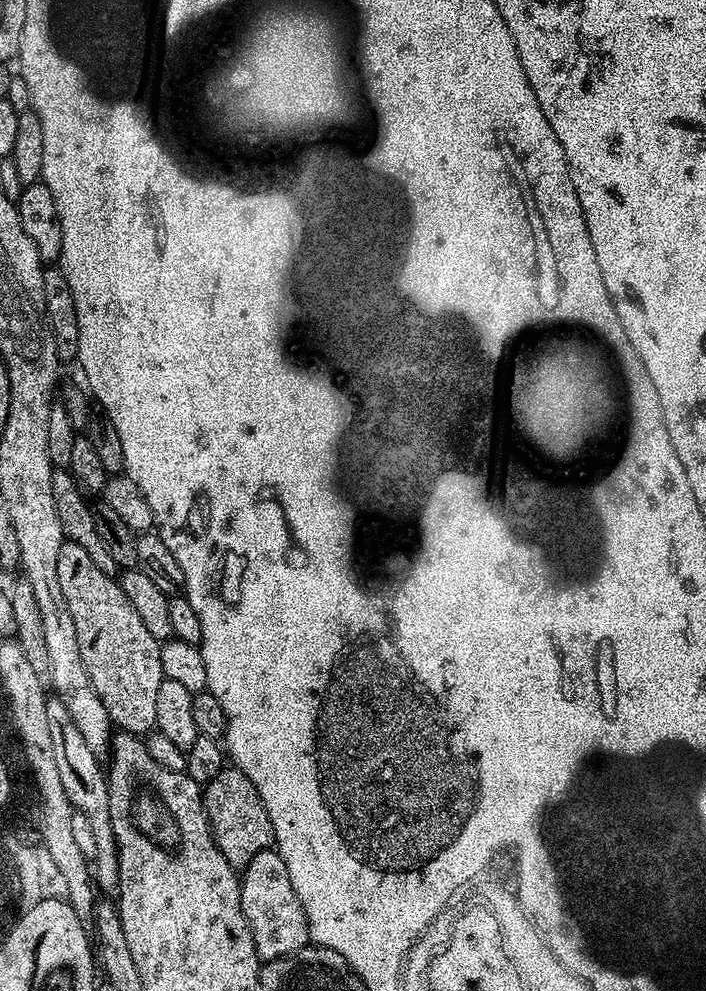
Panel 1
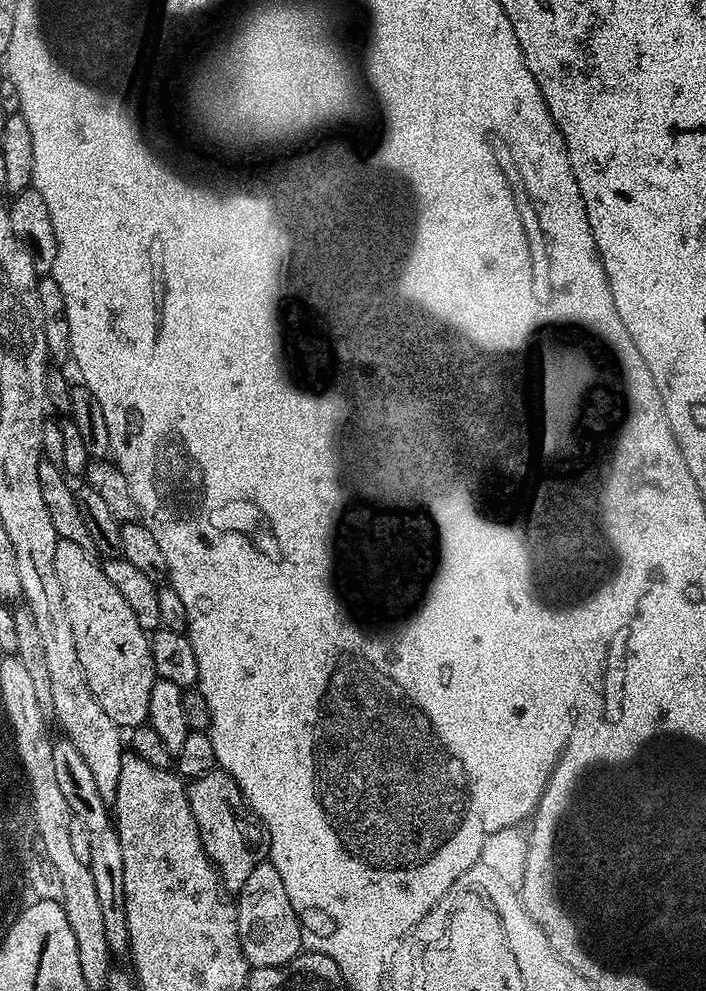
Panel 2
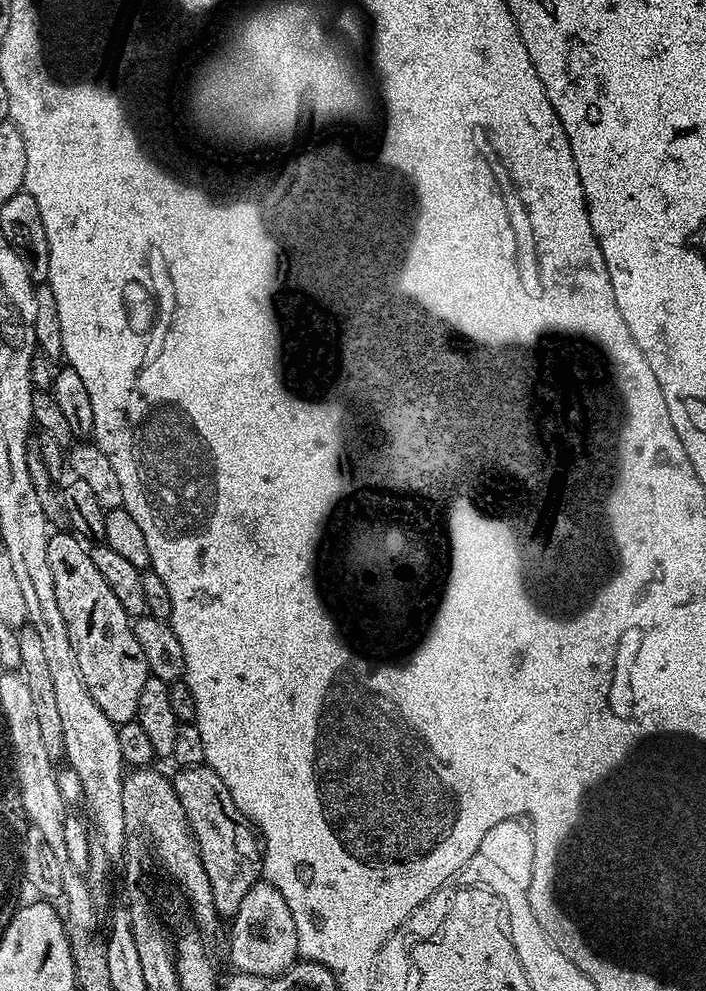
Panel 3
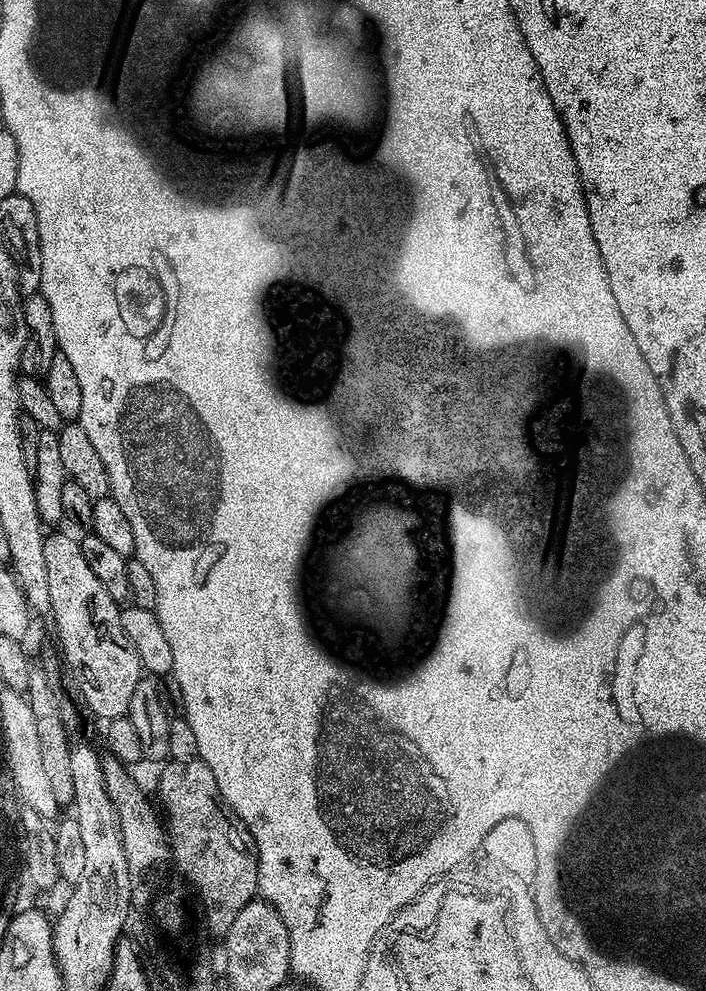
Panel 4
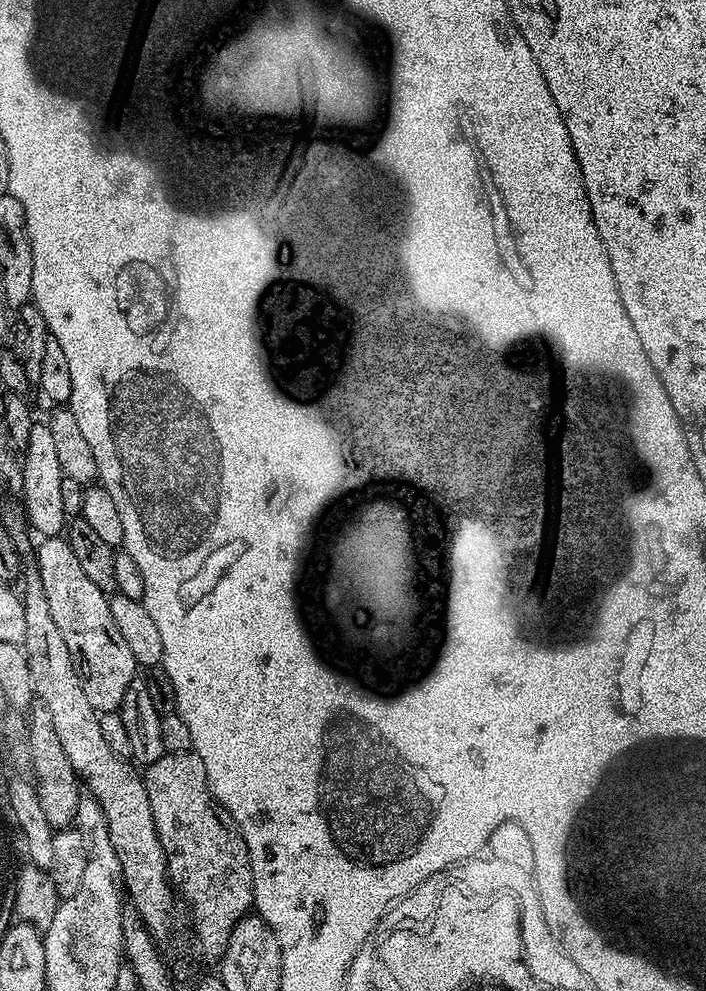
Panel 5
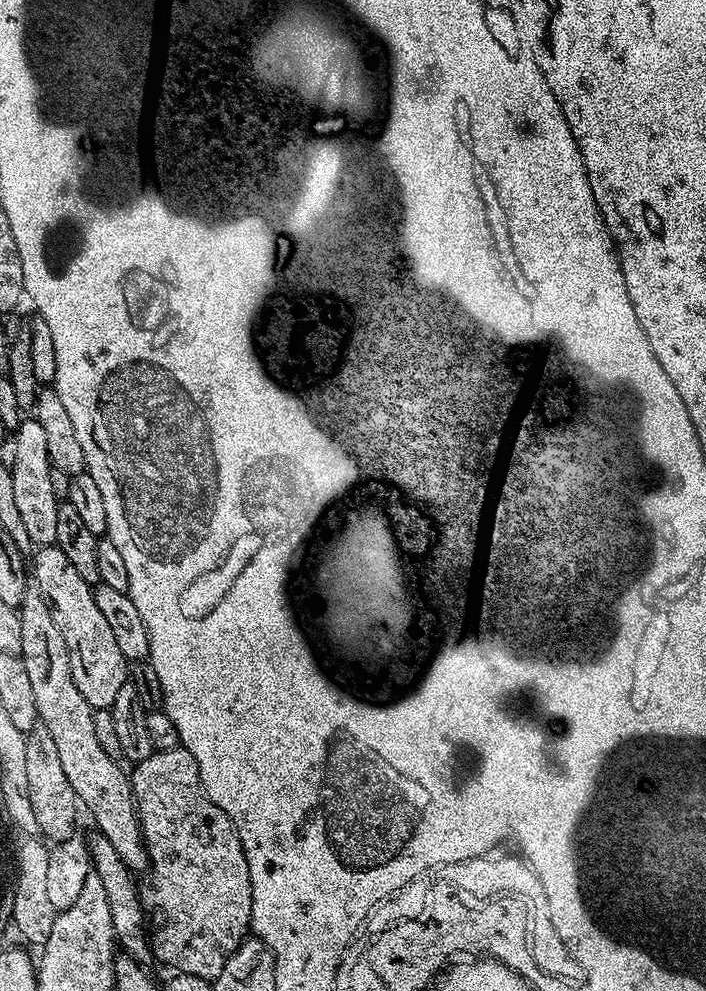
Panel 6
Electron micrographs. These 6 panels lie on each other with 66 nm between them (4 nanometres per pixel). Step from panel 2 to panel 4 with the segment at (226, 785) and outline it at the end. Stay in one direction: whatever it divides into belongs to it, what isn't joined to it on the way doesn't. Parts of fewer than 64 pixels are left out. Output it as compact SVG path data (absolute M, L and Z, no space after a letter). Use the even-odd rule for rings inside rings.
M199 758L194 759L194 760L172 760L171 763L167 765L167 767L168 766L169 768L166 769L165 772L162 773L160 776L160 800L162 803L164 803L164 810L162 808L162 812L163 812L163 815L166 817L166 831L170 837L170 843L172 845L172 858L173 858L175 867L178 869L179 875L183 877L185 881L187 881L186 879L188 879L189 882L192 883L194 887L196 887L197 893L195 892L195 895L198 897L198 900L199 900L198 895L200 895L200 900L202 903L204 903L204 912L202 908L202 920L203 920L203 923L206 925L207 931L209 933L211 933L210 931L212 931L213 934L217 936L217 938L223 938L228 935L230 926L234 926L234 918L238 918L238 914L242 910L242 906L246 906L247 904L250 903L250 901L257 899L257 896L258 896L258 854L256 853L256 843L254 842L254 838L252 837L252 835L248 833L248 827L242 823L242 821L238 818L238 814L234 814L234 810L222 798L222 794L218 790L218 782L214 782L214 770L210 770L210 766L206 766L206 762L204 760L201 760Z

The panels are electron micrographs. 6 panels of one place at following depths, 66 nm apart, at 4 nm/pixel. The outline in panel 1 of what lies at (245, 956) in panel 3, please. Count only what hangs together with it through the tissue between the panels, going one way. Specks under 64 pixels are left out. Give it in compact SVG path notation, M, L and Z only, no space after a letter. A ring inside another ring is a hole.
M275 847L262 850L250 858L240 876L240 897L242 914L250 922L250 934L254 934L254 946L261 961L277 960L283 956L293 956L301 948L309 947L308 918L290 886L290 874L286 874L286 862L282 862Z

